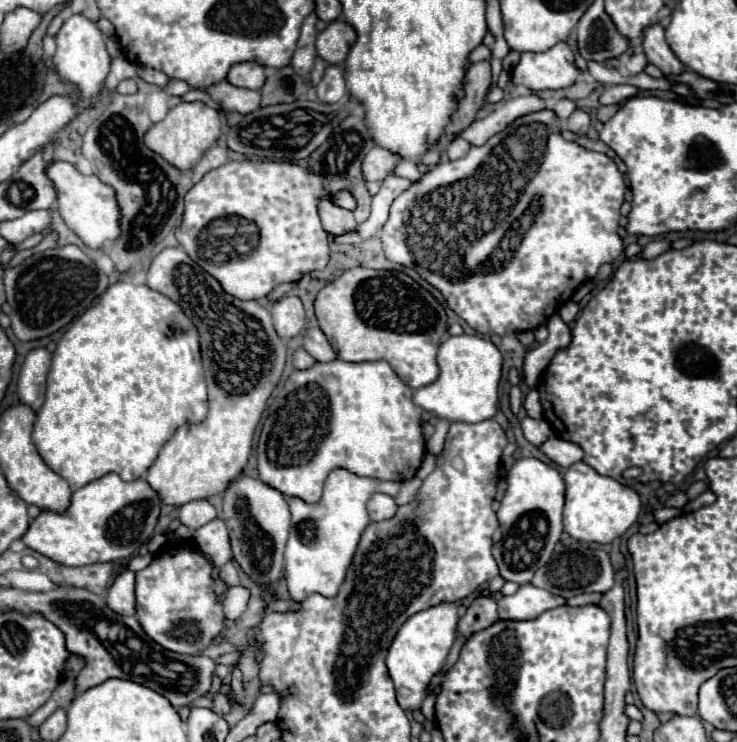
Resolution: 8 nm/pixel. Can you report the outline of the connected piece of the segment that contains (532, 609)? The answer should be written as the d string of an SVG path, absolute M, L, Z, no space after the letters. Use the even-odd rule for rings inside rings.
M522 584L516 594L502 596L498 602L498 616L500 620L532 620L542 612L562 606L566 600L548 594L548 590L540 590L532 584Z

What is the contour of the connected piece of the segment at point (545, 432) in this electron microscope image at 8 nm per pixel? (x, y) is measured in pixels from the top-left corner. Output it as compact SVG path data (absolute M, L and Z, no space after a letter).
M526 416L526 418L522 418L520 426L522 426L522 432L524 432L524 438L530 444L536 444L536 446L552 436L552 430L550 430L548 422L544 422L544 420L532 420L532 418Z

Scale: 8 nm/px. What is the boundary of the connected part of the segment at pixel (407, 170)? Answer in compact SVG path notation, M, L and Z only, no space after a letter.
M402 160L398 166L396 166L396 176L402 176L402 178L408 178L408 180L418 180L422 176L422 172L418 170L418 166L414 162L408 162L408 160Z

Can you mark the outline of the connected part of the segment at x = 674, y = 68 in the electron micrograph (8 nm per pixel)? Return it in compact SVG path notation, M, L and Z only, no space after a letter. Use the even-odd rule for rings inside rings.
M662 24L648 26L648 30L644 30L642 52L646 54L648 62L654 64L656 68L660 68L664 74L678 74L684 70L684 64L674 56L674 52L666 44Z

